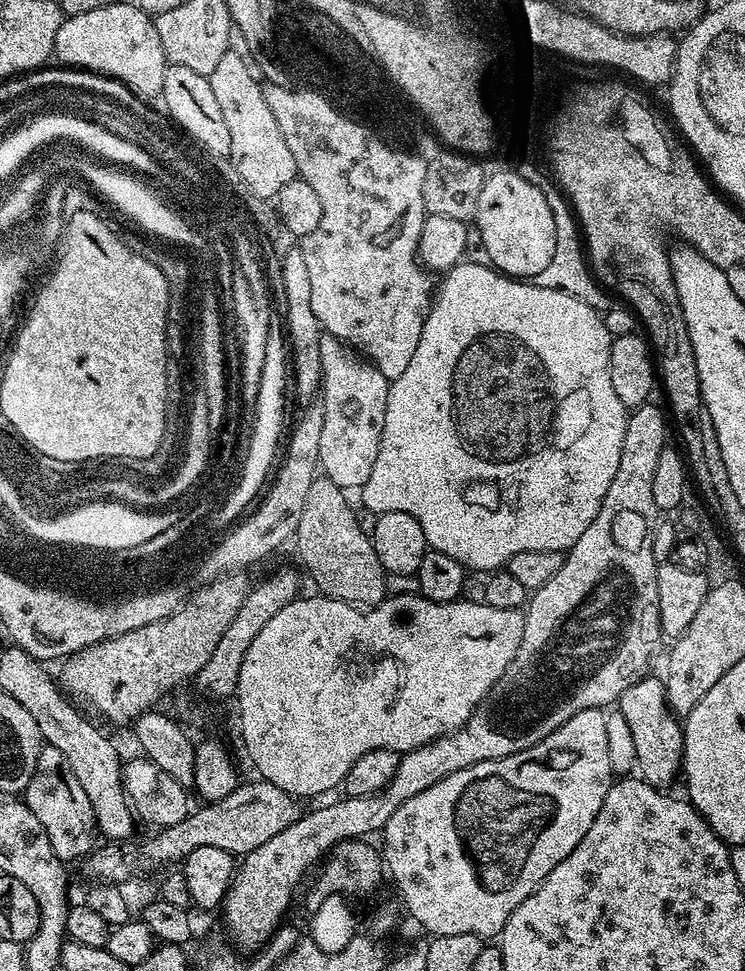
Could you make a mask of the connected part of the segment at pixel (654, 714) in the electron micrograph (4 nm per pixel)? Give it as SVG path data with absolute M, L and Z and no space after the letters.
M649 674L642 677L634 686L626 686L618 701L618 710L630 726L636 751L636 768L647 784L661 790L667 789L682 772L684 759L684 730L672 707L668 705L663 679Z

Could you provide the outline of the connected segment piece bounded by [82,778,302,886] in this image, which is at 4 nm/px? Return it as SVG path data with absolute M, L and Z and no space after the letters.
M253 778L249 784L237 783L236 789L230 794L226 794L226 798L201 803L199 805L201 808L197 812L196 809L189 811L188 816L182 818L182 822L174 822L174 826L153 831L151 833L153 836L148 836L145 840L138 841L137 844L108 842L105 843L105 848L103 846L97 847L88 853L82 867L84 867L85 874L89 876L89 881L124 886L127 885L127 880L132 880L135 876L142 875L143 872L152 872L155 868L164 870L169 866L179 865L190 854L190 850L198 850L202 846L219 846L220 849L230 853L232 857L243 858L249 852L258 850L258 846L262 846L262 842L274 838L274 834L286 830L286 826L290 826L301 816L302 808L296 804L299 804L297 797L290 795L289 792L283 792L281 788L274 786L269 780Z

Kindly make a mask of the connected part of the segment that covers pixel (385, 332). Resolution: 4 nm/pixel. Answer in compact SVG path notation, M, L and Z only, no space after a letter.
M273 83L264 88L264 97L270 110L274 110L274 118L278 118L278 128L286 138L286 146L290 146L290 154L294 154L297 177L310 182L310 186L322 201L322 222L318 222L318 226L310 234L303 236L298 244L302 262L306 262L306 271L310 277L310 306L314 309L314 318L318 318L321 329L327 335L344 341L349 348L359 352L361 356L371 360L374 367L382 370L382 374L389 382L394 381L398 378L398 374L406 371L414 350L418 350L418 338L422 338L422 326L434 299L433 273L425 269L419 257L422 226L426 219L422 186L426 182L430 153L427 146L420 141L415 126L412 125L413 113L411 111L408 113L399 99L388 100L388 104L384 104L384 100L368 100L368 108L356 108L356 112L348 112L345 106L333 110L329 105L323 105L317 98L301 98L289 92L282 92L274 87Z

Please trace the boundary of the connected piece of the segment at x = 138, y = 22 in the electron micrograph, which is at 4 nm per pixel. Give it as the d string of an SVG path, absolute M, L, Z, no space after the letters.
M114 2L110 6L102 6L102 10L90 10L86 14L74 14L65 18L60 23L54 56L57 61L61 60L61 65L98 72L102 76L119 80L140 100L156 102L163 97L162 82L166 82L169 62L162 50L162 41L158 39L155 19L146 15L135 3Z

